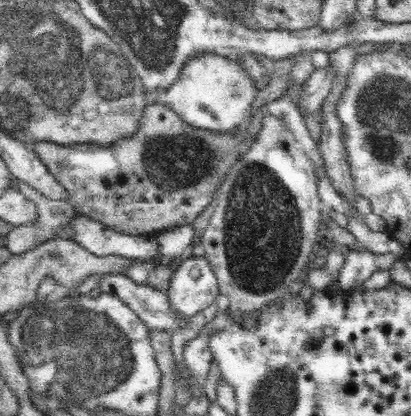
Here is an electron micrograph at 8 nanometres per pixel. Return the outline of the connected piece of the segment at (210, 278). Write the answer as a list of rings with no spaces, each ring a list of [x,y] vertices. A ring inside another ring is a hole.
[[[188,253],[171,274],[171,284],[166,292],[170,313],[174,319],[187,322],[210,305],[218,292],[217,278],[207,258]]]

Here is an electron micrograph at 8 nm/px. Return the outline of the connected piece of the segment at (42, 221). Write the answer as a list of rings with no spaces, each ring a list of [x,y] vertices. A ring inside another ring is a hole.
[[[14,180],[14,185],[20,188],[26,197],[35,201],[37,206],[36,220],[27,222],[26,224],[14,225],[14,228],[10,228],[10,231],[6,235],[6,239],[8,239],[6,246],[12,249],[12,254],[20,255],[24,254],[24,252],[28,252],[28,250],[32,250],[34,247],[40,246],[40,244],[46,244],[46,242],[52,242],[52,240],[56,240],[56,238],[60,238],[60,236],[62,236],[62,230],[66,228],[67,224],[70,225],[72,223],[72,220],[78,212],[72,204],[48,200],[38,191],[32,190],[30,186],[23,182]]]

